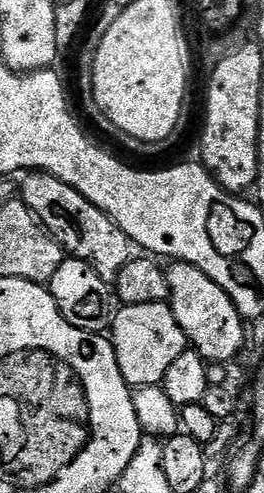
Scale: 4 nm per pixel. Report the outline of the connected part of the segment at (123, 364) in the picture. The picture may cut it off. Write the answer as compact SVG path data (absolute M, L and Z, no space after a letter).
M129 303L120 306L110 320L110 327L109 338L111 344L115 346L117 365L128 387L132 389L162 384L164 377L169 373L169 365L173 365L173 361L177 361L177 357L181 357L181 353L189 347L185 333L181 325L177 325L177 317L167 303Z

